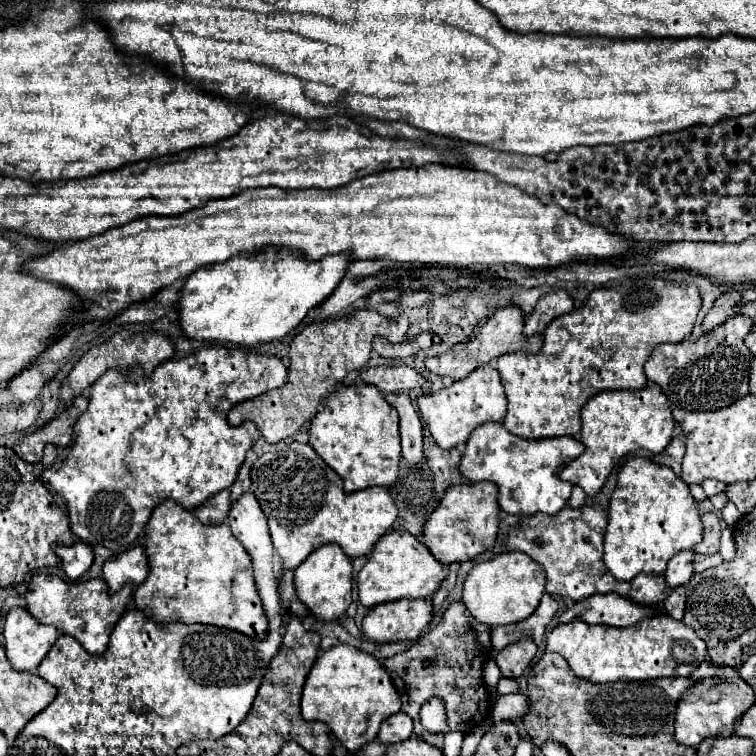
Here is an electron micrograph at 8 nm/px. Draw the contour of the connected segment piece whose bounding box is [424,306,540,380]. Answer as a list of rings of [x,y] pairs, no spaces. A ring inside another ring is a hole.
[[[506,306],[506,308],[498,308],[492,312],[492,316],[488,316],[484,320],[484,324],[478,326],[476,330],[476,338],[466,340],[456,344],[454,348],[450,348],[448,352],[434,356],[434,358],[426,358],[424,364],[432,374],[438,376],[450,376],[452,380],[462,380],[466,378],[472,370],[476,370],[478,366],[484,366],[488,362],[494,362],[498,356],[506,354],[506,352],[516,352],[516,350],[526,350],[526,352],[540,352],[540,334],[536,334],[536,338],[526,338],[522,334],[522,326],[524,326],[524,316],[522,310],[518,306]]]

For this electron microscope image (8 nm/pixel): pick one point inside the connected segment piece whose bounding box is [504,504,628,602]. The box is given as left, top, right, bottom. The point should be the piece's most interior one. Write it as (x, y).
(569, 546)

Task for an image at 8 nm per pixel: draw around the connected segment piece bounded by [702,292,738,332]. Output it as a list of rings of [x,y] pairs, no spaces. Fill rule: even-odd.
[[[724,292],[716,298],[714,308],[706,314],[704,322],[702,322],[702,330],[704,332],[712,332],[716,326],[724,324],[732,312],[732,308],[738,304],[738,292]]]

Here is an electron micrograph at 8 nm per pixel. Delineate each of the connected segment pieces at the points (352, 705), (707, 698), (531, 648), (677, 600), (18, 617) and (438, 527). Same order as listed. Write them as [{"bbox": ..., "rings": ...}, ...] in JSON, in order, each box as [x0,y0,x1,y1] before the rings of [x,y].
[{"bbox":[302,644,400,752],"rings":[[[348,644],[320,652],[302,692],[304,720],[324,722],[348,752],[356,752],[360,746],[372,742],[378,736],[380,724],[396,712],[400,712],[400,698],[392,678],[372,654]]]},{"bbox":[676,662,754,748],"rings":[[[702,662],[694,672],[692,678],[696,684],[688,688],[688,694],[680,698],[676,708],[676,742],[684,746],[696,748],[702,740],[714,738],[714,736],[732,736],[734,734],[734,722],[750,708],[754,706],[754,692],[744,680],[738,676],[738,670],[734,668],[720,668],[712,662]]]},{"bbox":[496,638,538,678],"rings":[[[526,638],[516,644],[508,644],[504,650],[498,652],[496,660],[502,670],[502,676],[518,678],[524,674],[524,670],[530,666],[538,652],[538,646],[532,642],[532,638]]]},{"bbox":[664,586,686,620],"rings":[[[680,586],[676,590],[672,590],[672,594],[664,600],[664,610],[668,616],[672,616],[674,620],[682,620],[684,616],[684,602],[686,602],[686,590]]]},{"bbox":[6,608,58,672],"rings":[[[12,608],[6,614],[6,656],[16,670],[36,672],[58,636],[56,626],[40,624],[26,608]]]},{"bbox":[424,482,500,564],"rings":[[[464,482],[458,486],[450,486],[440,500],[440,506],[426,518],[424,544],[442,564],[474,560],[478,554],[494,546],[498,534],[498,514],[500,506],[496,502],[496,488],[492,486],[492,482]]]}]

